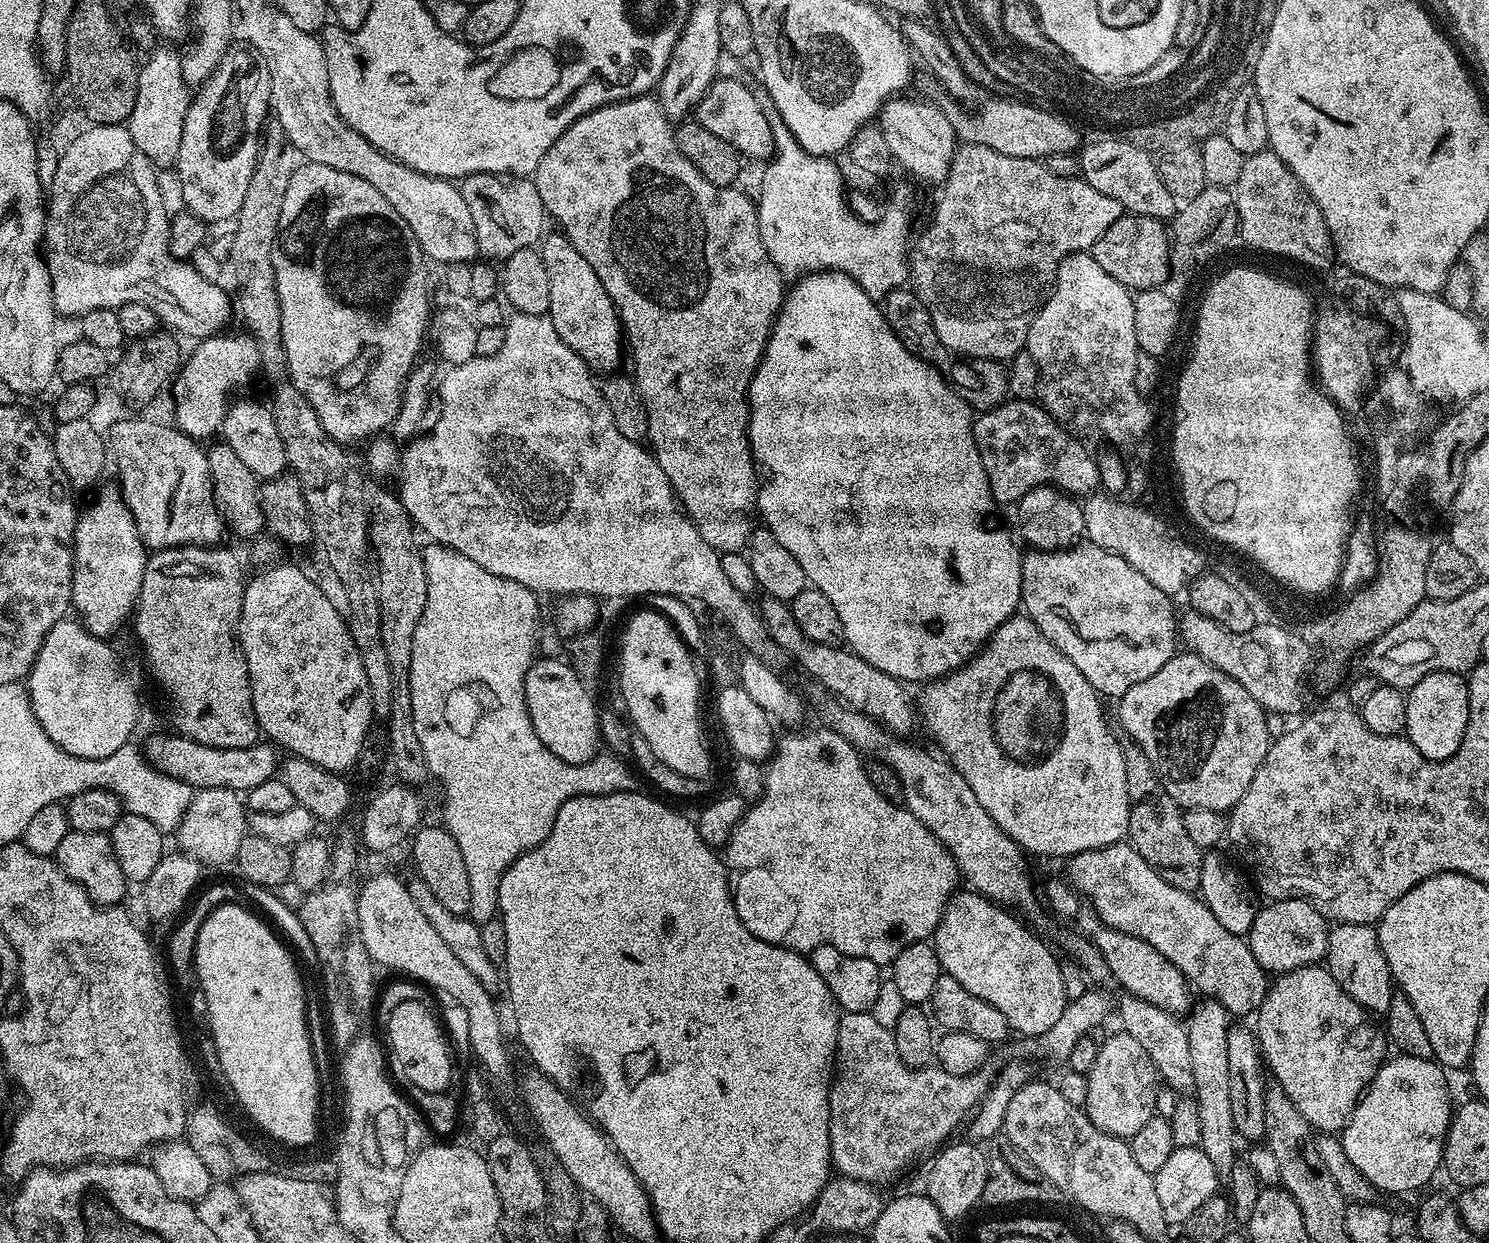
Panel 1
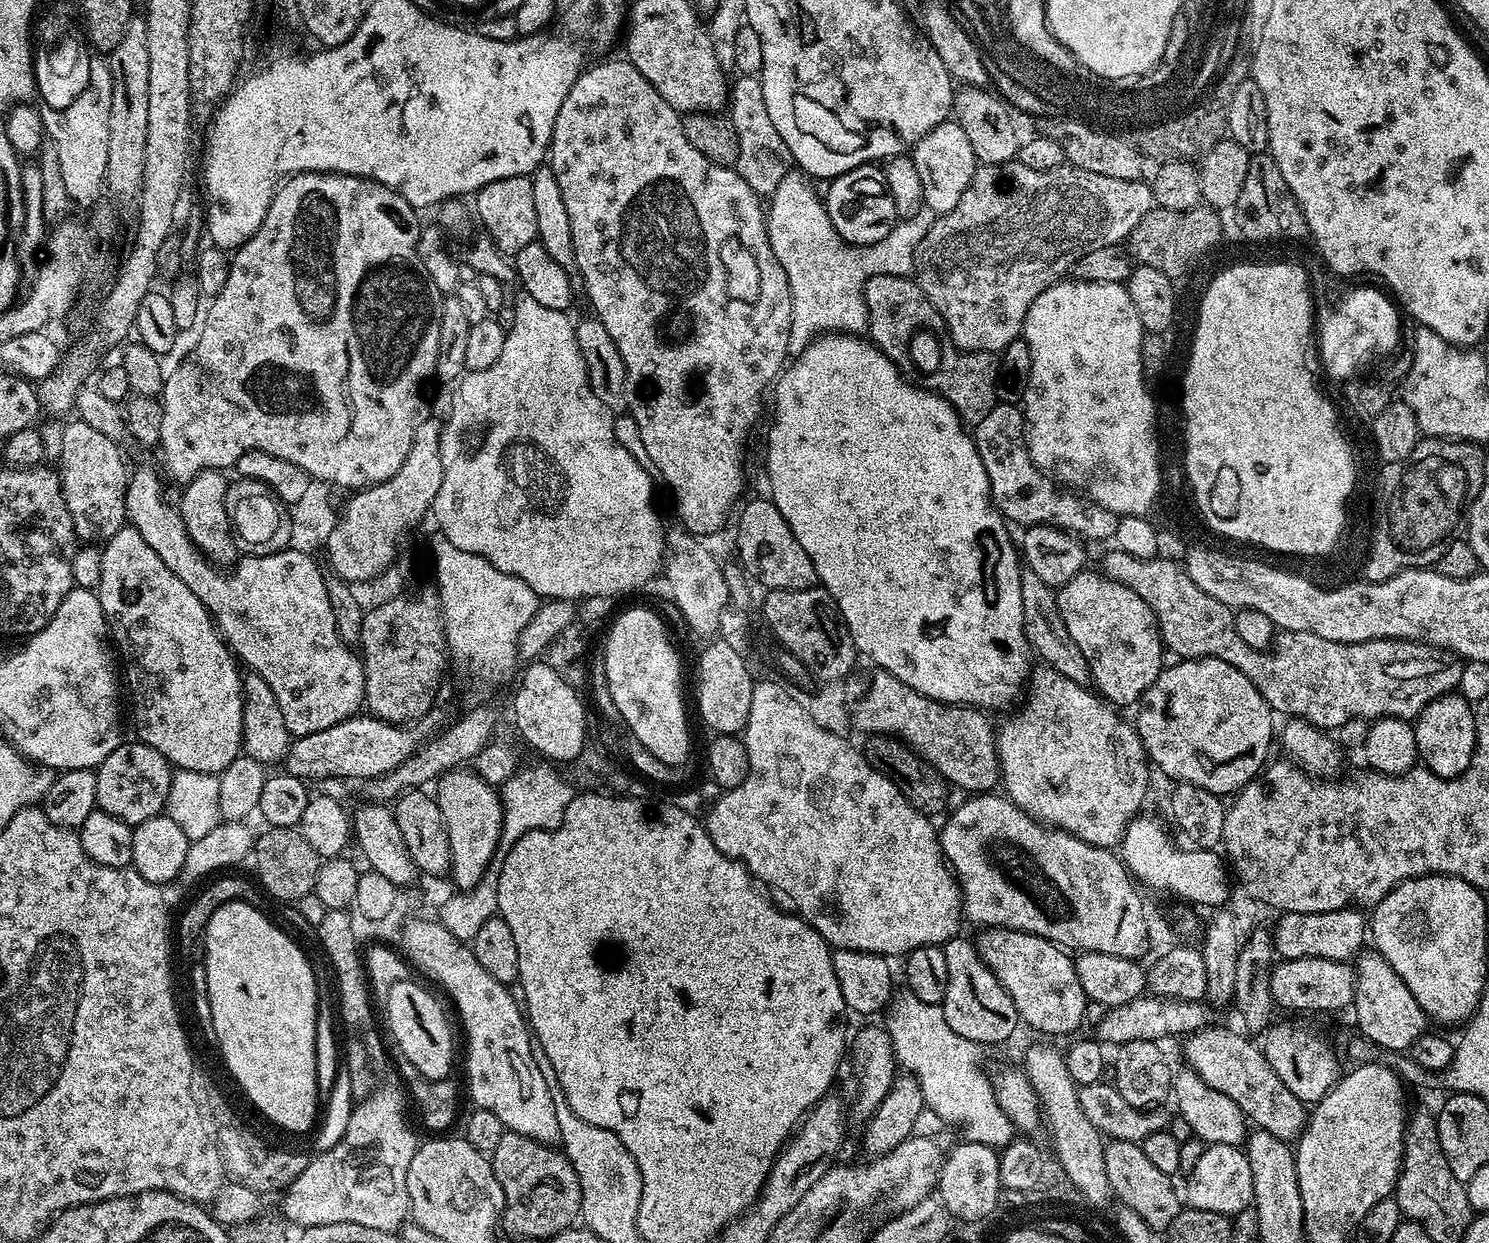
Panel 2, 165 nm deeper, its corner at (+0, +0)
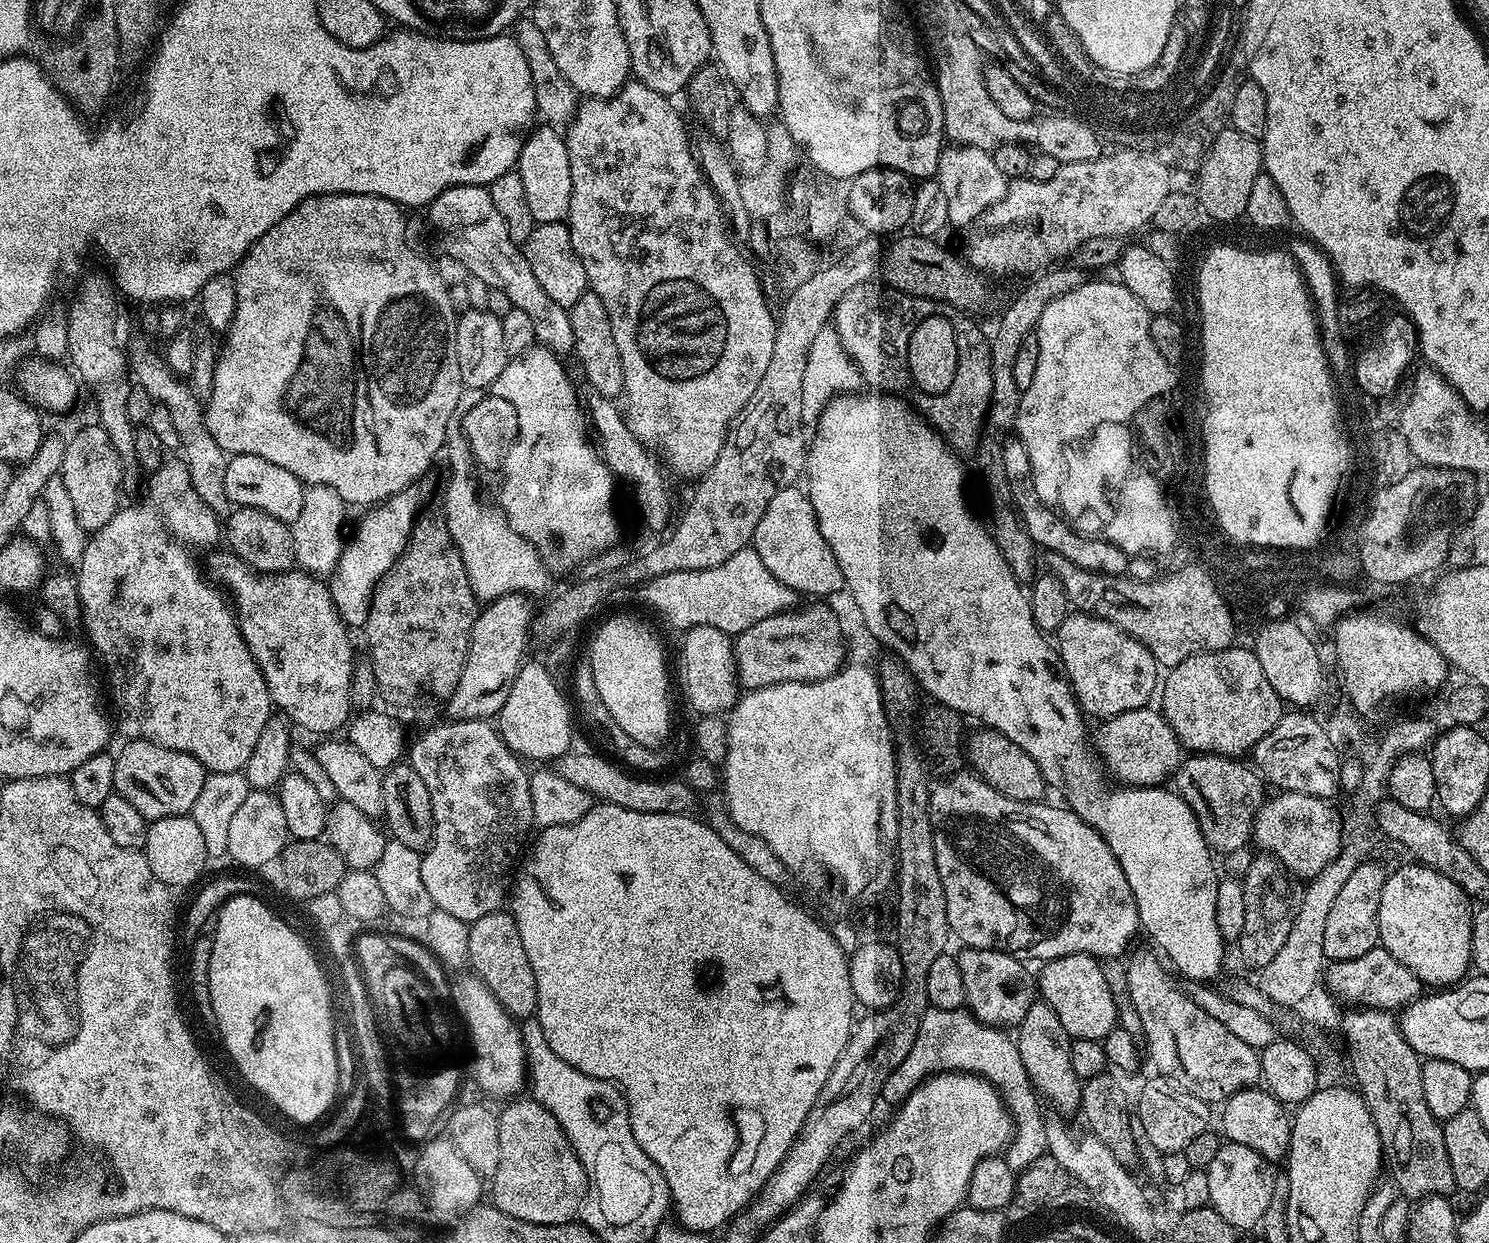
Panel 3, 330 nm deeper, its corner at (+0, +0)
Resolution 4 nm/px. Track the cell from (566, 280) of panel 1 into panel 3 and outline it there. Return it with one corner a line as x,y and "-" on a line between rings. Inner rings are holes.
552,126
533,127
520,145
518,171
526,189
526,202
537,224
565,223
570,210
570,158
564,136

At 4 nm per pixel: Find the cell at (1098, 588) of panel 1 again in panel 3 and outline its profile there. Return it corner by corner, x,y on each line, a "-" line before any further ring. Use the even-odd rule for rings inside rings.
1073,611
1066,622
1062,622
1058,639
1064,674
1068,677
1076,701
1089,717
1117,716
1143,708
1151,701
1148,700
1151,696
1153,699
1158,688
1157,662
1142,642
1126,634
1117,624
1087,612

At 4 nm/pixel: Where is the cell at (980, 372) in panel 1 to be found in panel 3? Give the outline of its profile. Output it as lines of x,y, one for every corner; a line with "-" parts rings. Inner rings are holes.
871,282
854,287
842,295
841,300
836,303
830,319
831,327
835,328
842,346
848,357
856,363
856,369
860,372
860,379
869,389
885,394
903,393
904,387
909,387
910,379
907,364
907,344
909,331
925,316
932,316
939,312
952,324
954,334
957,336
958,362
957,373
950,383
949,389
937,396
925,395
919,411
923,413
929,424
939,432
940,437
948,443
948,447
957,454
975,453
976,447
980,445
982,433
986,428
988,419
988,408
992,405
990,390
994,390
994,377
990,375
990,336
987,331
983,332
975,324
973,317
958,308
952,308
949,304
940,304
937,301
922,300
919,296
908,296
899,292
896,288
890,288
880,282

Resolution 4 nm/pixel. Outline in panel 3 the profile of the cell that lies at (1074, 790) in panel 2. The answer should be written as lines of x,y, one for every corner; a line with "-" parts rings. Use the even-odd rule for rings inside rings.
1145,706
1138,710
1123,712
1117,716
1109,716
1103,721
1100,729
1094,732
1094,747
1097,757
1102,761
1105,769
1110,773
1113,781
1124,786
1134,788
1154,788
1165,783
1164,779
1171,777
1180,767
1182,749
1180,739
1166,722
1163,712
1152,706

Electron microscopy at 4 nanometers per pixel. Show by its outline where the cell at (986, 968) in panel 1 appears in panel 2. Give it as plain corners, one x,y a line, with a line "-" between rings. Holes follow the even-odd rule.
986,928
979,935
974,943
980,957
990,966
994,978
1002,982
1006,994
1010,994
1025,1025
1028,1023
1034,1031
1048,1036
1064,1036
1083,1022
1090,1001
1082,990
1082,982
1078,982
1073,957
1065,949
1013,928

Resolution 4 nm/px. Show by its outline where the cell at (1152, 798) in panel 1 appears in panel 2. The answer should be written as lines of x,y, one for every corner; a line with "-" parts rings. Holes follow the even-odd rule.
1027,566
1020,569
1020,585
1022,586
1022,622
1024,633
1028,639
1028,647
1032,649
1037,657
1040,656
1047,667
1052,668
1062,678
1070,678
1070,682
1088,686
1092,684
1092,671
1090,662
1082,650
1078,650
1078,642
1070,638
1070,630
1066,630
1066,622
1062,622
1062,614
1058,610
1056,592
1034,570

